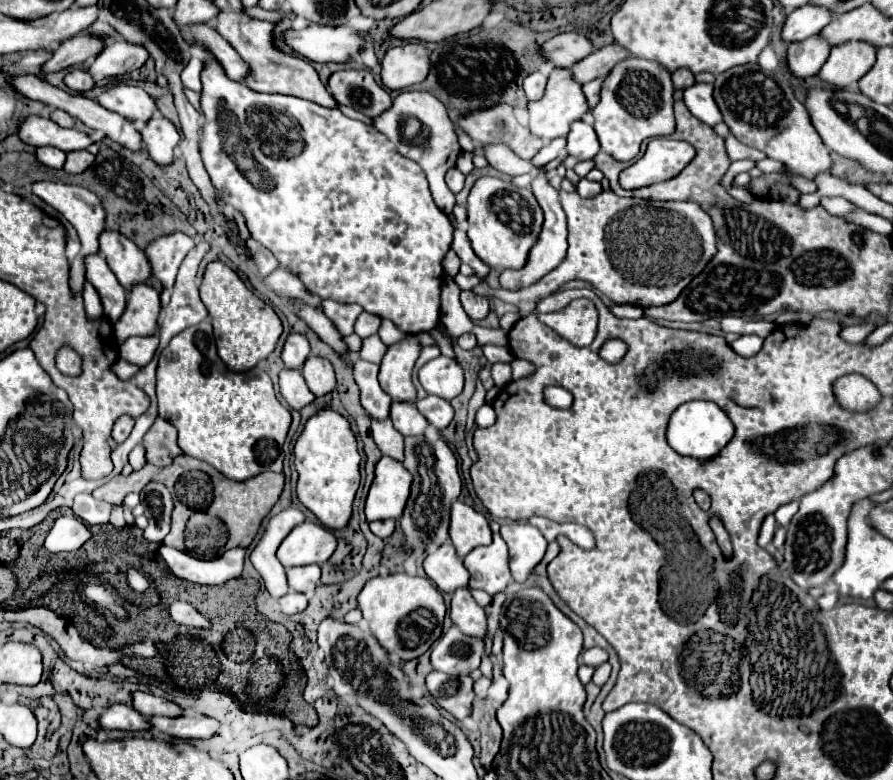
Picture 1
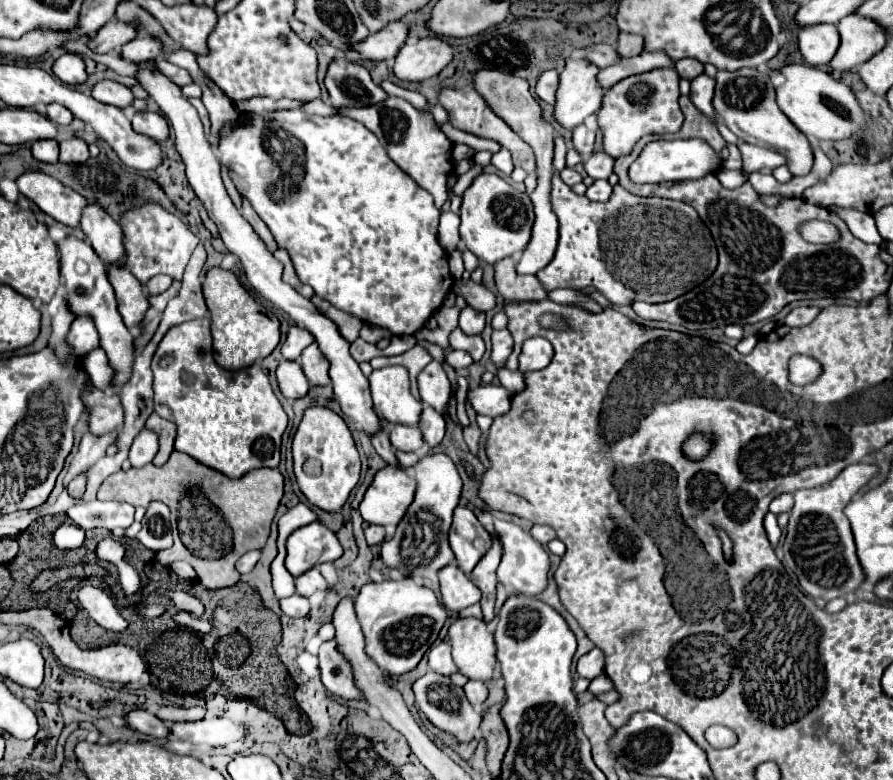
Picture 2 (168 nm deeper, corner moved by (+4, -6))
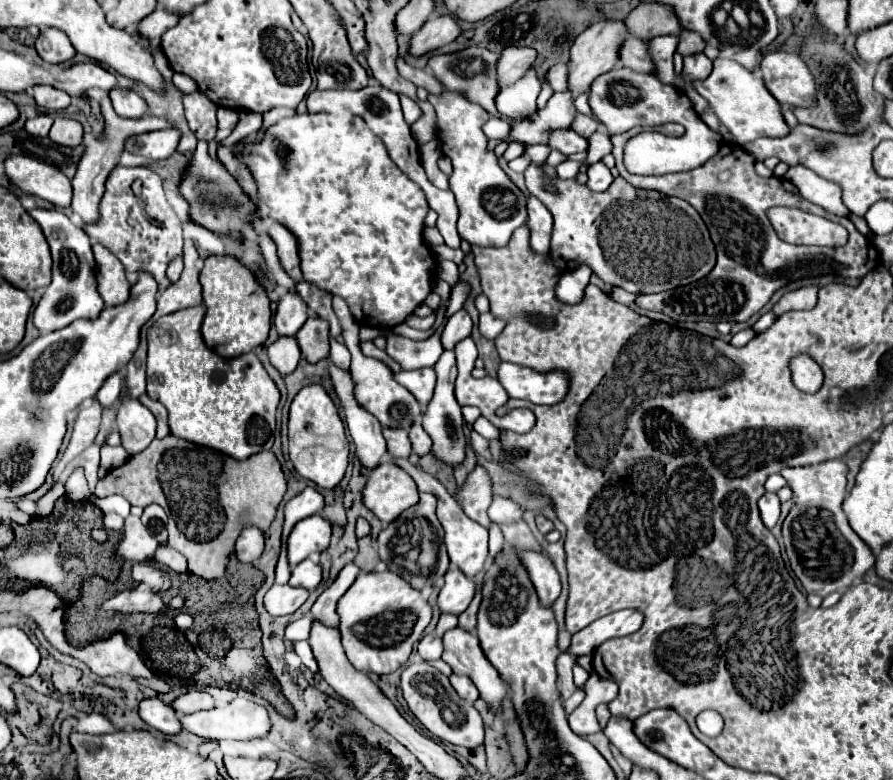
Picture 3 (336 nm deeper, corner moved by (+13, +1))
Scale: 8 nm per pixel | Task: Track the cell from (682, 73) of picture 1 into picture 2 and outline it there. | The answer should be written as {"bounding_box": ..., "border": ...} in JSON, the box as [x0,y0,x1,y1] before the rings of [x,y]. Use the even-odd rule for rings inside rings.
{"bounding_box":[675,58,703,80],"border":[[[685,58],[685,60],[679,60],[675,62],[675,70],[681,78],[685,80],[693,80],[695,76],[703,74],[703,64],[699,64],[699,60],[693,60],[693,58]]]}

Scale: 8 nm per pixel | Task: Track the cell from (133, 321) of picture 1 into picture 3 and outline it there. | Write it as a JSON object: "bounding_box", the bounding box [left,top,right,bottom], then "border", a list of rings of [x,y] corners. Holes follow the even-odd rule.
{"bounding_box":[92,245,130,307],"border":[[[92,245],[94,259],[96,259],[96,279],[98,279],[98,293],[106,307],[120,305],[130,295],[130,283],[124,275],[122,263],[102,245]]]}

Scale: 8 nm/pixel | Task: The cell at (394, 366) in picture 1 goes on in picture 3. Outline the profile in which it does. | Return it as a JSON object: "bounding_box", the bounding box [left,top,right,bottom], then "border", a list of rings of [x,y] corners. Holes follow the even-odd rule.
{"bounding_box":[334,297,420,429],"border":[[[334,297],[334,313],[340,319],[342,325],[342,337],[344,343],[348,347],[348,351],[352,353],[352,365],[350,365],[350,375],[354,377],[354,397],[358,403],[362,403],[362,407],[374,415],[382,427],[392,427],[392,429],[410,429],[414,423],[420,421],[420,405],[418,401],[412,397],[412,393],[408,389],[404,389],[400,383],[394,381],[392,371],[378,359],[372,357],[364,357],[360,351],[360,343],[358,343],[358,335],[356,335],[356,321],[350,313],[350,309],[346,307],[346,303],[342,301],[342,297]]]}

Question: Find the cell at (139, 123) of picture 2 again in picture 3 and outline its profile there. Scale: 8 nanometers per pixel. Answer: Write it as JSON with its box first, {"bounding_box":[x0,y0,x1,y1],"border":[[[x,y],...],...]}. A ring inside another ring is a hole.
{"bounding_box":[110,87,148,117],"border":[[[114,87],[110,91],[110,101],[114,111],[120,117],[142,117],[148,111],[146,101],[134,91],[134,89],[124,89],[124,87]]]}

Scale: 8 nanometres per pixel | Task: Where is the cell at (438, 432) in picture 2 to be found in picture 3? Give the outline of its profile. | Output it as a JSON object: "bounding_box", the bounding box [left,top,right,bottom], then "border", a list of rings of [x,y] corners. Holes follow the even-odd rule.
{"bounding_box":[408,423,432,457],"border":[[[416,423],[414,427],[410,427],[408,437],[410,437],[410,443],[412,443],[412,451],[414,451],[418,457],[424,457],[424,455],[430,451],[432,439],[428,437],[428,433],[422,429],[420,423]]]}

